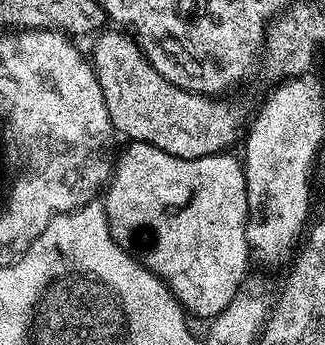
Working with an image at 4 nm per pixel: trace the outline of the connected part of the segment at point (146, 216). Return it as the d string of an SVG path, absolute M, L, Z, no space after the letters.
M130 142L128 146L122 155L120 152L116 156L113 173L103 195L114 238L123 245L134 243L141 250L139 255L144 266L166 283L170 293L190 316L212 320L231 305L231 297L235 297L239 285L250 274L249 209L242 160L229 155L233 153L180 159L171 153L163 153L163 149L155 149L155 145Z

